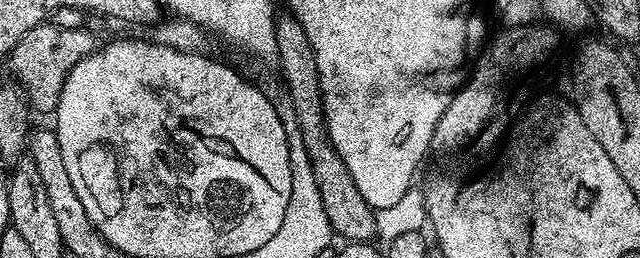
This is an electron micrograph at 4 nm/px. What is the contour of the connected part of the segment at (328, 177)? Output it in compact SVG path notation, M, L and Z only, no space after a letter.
M280 16L275 23L276 51L279 69L283 72L283 81L287 84L286 96L290 97L296 108L297 123L300 124L301 136L304 139L305 151L309 151L309 163L313 167L313 175L317 179L317 191L321 191L321 203L325 203L325 215L329 215L332 234L339 233L344 242L374 242L376 210L365 203L365 195L357 191L357 183L353 183L353 175L349 175L349 167L337 155L333 143L327 137L323 124L323 100L321 85L317 75L317 59L313 59L313 47L309 47L309 35L301 27L296 17Z

